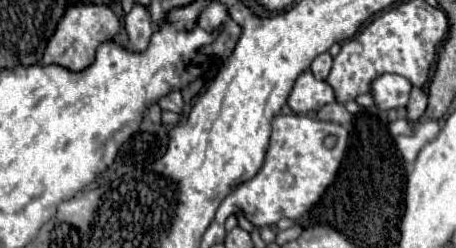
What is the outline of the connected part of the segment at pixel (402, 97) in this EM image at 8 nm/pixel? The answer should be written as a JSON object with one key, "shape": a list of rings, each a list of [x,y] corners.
{"shape":[[[385,73],[371,81],[371,95],[379,111],[405,107],[409,101],[409,93],[411,93],[411,83],[401,75]]]}

